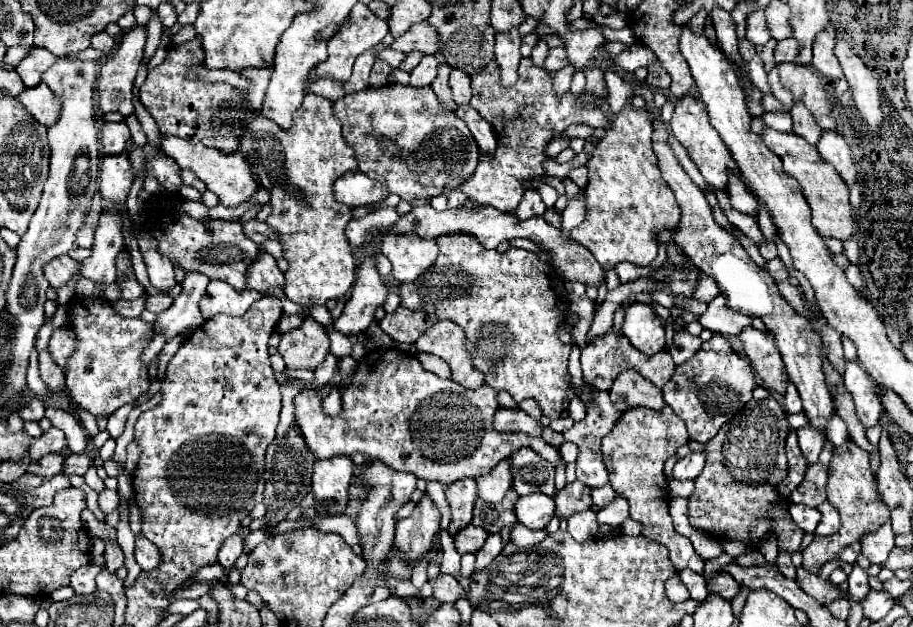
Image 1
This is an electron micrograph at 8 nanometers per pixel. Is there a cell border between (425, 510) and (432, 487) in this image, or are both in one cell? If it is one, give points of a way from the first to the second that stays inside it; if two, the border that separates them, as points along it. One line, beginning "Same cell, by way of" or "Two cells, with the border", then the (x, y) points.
Two cells, with the border (426, 492), (427, 494), (429, 494), (431, 500), (433, 500), (433, 503), (435, 504), (436, 508), (441, 512), (440, 529)

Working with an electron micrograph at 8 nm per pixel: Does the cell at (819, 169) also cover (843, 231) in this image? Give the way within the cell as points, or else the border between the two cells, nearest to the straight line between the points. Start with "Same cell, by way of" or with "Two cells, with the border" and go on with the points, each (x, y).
Same cell, by way of (832, 200)

